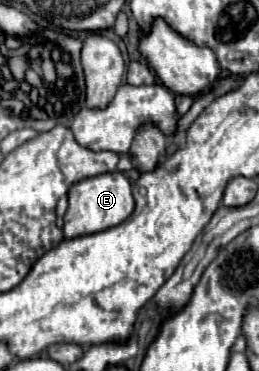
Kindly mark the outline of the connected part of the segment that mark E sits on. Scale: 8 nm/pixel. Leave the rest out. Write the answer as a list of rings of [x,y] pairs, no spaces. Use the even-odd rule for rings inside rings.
[[[102,173],[96,177],[88,177],[78,181],[74,187],[68,191],[68,211],[64,215],[64,237],[74,239],[90,233],[100,233],[112,225],[118,225],[126,221],[132,211],[134,211],[134,197],[132,197],[132,187],[130,181],[120,173]]]

